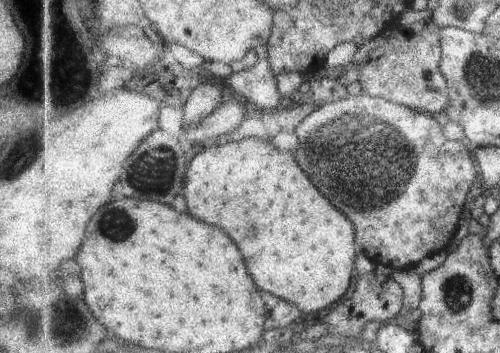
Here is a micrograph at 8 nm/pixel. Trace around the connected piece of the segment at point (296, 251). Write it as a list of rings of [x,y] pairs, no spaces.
[[[256,137],[232,141],[231,144],[209,143],[189,162],[186,170],[189,212],[203,222],[223,228],[241,248],[253,280],[265,292],[297,306],[305,318],[338,303],[352,288],[357,240],[353,222],[343,216],[309,180],[293,154],[281,152],[273,142]]]

